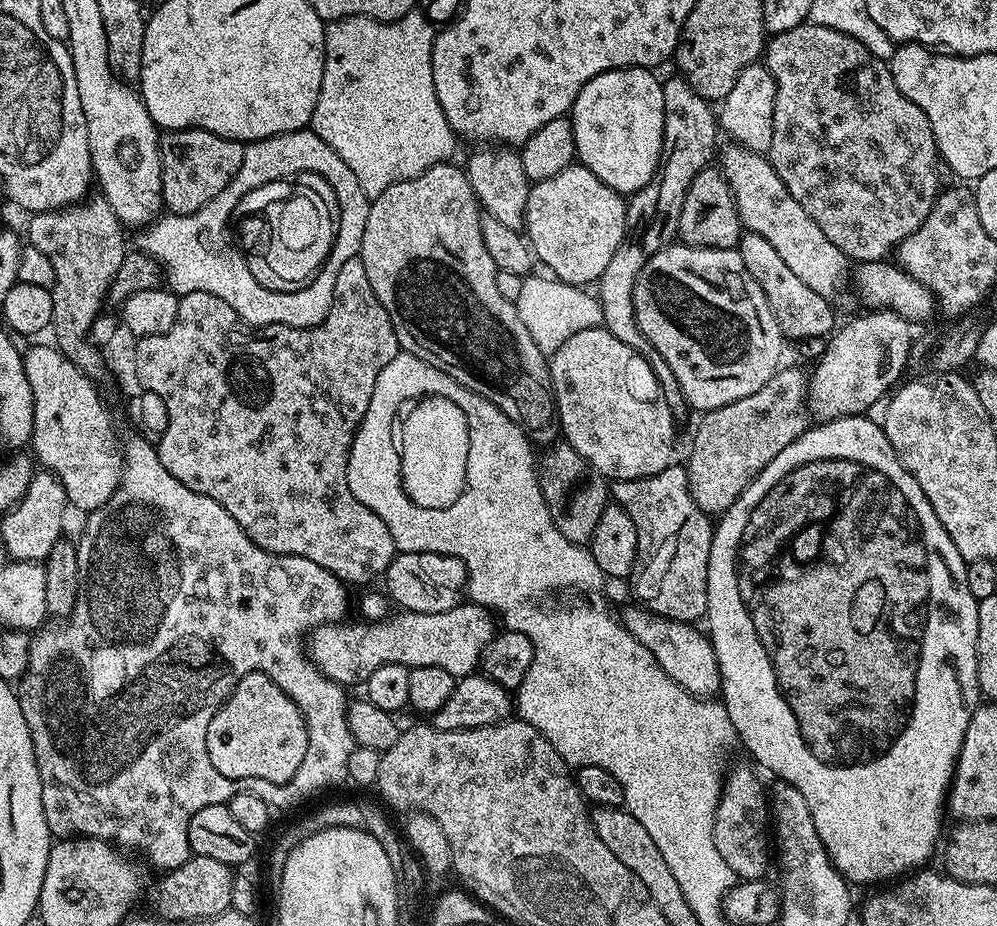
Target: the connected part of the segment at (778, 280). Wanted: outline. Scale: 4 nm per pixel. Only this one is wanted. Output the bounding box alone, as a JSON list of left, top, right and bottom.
[738,231,836,342]

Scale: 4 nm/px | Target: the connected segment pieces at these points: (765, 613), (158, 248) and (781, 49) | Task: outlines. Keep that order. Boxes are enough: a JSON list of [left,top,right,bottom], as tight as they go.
[[706,415,981,885],[138,130,372,328],[762,22,942,261]]

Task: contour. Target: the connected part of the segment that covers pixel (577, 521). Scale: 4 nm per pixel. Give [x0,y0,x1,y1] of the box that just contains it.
[538,442,610,545]

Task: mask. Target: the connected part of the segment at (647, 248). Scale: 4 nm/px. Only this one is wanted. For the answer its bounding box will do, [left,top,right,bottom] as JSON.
[598,75,718,417]

